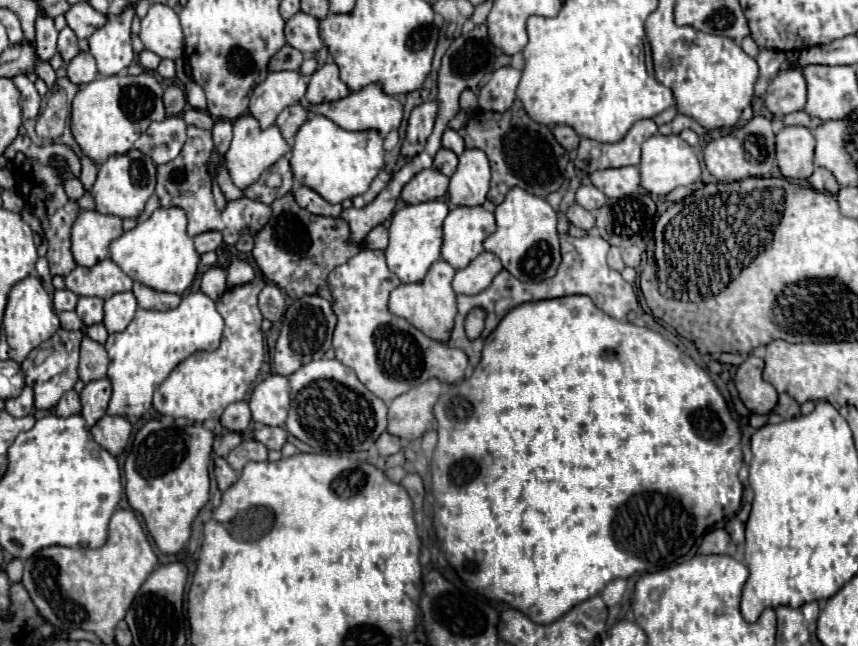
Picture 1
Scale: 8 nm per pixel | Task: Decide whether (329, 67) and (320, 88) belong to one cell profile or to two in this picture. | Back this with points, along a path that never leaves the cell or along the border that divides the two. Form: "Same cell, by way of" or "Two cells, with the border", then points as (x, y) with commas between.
Same cell, by way of (325, 79)

